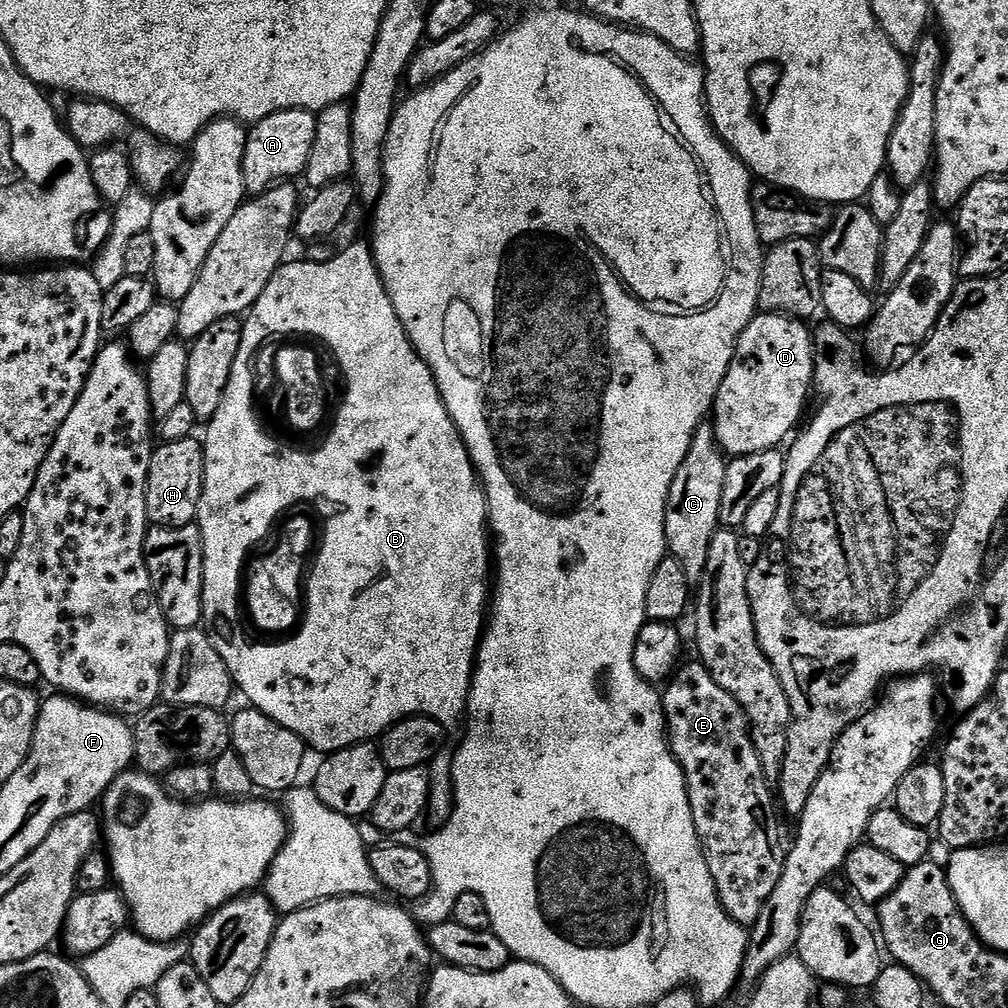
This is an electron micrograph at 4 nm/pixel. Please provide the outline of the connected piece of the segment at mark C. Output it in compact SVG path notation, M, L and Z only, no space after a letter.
M711 423L701 424L678 474L674 474L666 509L667 551L671 559L686 570L690 582L699 582L702 578L706 570L706 554L710 554L710 542L720 528L720 499L727 469L728 460L716 440L716 429Z

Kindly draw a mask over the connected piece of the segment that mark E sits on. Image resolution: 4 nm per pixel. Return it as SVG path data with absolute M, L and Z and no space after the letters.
M698 660L677 667L663 689L664 723L668 733L668 745L680 764L686 778L686 790L690 798L690 810L694 818L694 830L704 851L706 866L714 878L714 886L728 917L734 922L751 926L758 922L762 906L770 902L778 878L782 878L786 844L780 841L780 824L776 821L778 804L774 799L773 785L758 762L758 750L754 750L748 719L738 702L706 670Z

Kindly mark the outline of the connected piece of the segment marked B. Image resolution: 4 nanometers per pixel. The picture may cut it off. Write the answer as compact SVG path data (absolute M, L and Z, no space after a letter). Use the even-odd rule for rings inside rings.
M367 243L352 244L341 252L337 251L329 260L321 264L288 263L281 263L280 269L270 278L266 290L262 290L258 302L252 304L250 314L243 317L242 346L238 346L238 358L234 358L234 370L230 370L230 382L226 382L226 394L222 394L222 406L218 406L218 414L214 414L214 418L207 421L208 433L202 436L204 485L198 513L198 523L204 543L202 624L208 637L214 642L214 650L222 654L222 662L226 662L228 673L232 675L232 683L238 689L239 695L241 692L248 699L245 701L251 707L266 714L274 722L278 722L278 726L286 726L286 730L298 734L309 749L317 748L318 751L324 752L323 754L331 754L349 748L351 744L375 741L383 736L386 729L393 728L398 721L408 720L412 716L429 716L445 726L456 724L459 720L461 723L465 719L468 695L472 689L472 671L476 668L476 652L480 648L486 617L490 612L490 577L494 572L494 552L490 547L488 499L484 493L484 486L480 483L480 477L472 465L464 439L460 437L456 423L446 410L434 374L414 350L394 310L394 302L390 302L386 294L380 271L376 268L376 261L372 259L371 247ZM281 332L288 336L286 338L311 338L323 342L342 373L343 387L344 384L348 387L344 392L344 401L336 412L336 421L333 422L324 445L314 449L313 452L299 452L296 448L287 448L286 445L279 444L260 425L259 418L252 413L252 401L256 398L256 376L252 373L252 363L255 362L260 347L272 335L278 336ZM300 496L308 496L313 502L329 500L330 503L344 508L344 512L338 513L333 520L327 521L324 529L326 542L322 542L322 550L316 554L318 572L314 577L315 592L312 596L312 616L308 616L308 628L304 628L304 636L300 636L300 640L292 640L292 644L284 644L284 648L248 648L248 644L244 644L244 636L240 636L240 628L236 628L236 572L240 572L240 560L244 560L244 552L248 552L248 544L260 538L258 530L247 530L247 528L250 522L261 523L268 514L284 508L284 504L292 504L292 500L300 500Z

